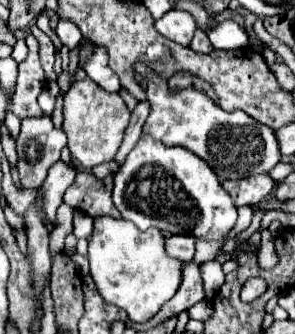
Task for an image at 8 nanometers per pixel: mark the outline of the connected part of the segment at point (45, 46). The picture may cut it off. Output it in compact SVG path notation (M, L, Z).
M32 26L32 34L38 38L40 42L40 60L42 60L42 68L46 72L46 78L48 80L56 80L56 74L54 74L54 60L56 60L56 54L54 54L54 44L48 36L44 36L42 30L38 30L36 26Z

